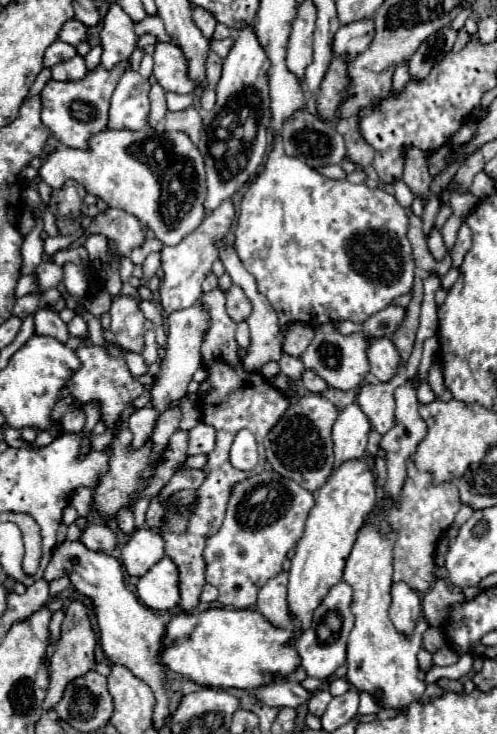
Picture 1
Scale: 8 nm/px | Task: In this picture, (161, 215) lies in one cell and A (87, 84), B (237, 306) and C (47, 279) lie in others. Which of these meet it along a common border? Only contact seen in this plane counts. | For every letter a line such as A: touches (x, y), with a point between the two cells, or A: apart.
A: touches (86, 142)
B: apart
C: apart

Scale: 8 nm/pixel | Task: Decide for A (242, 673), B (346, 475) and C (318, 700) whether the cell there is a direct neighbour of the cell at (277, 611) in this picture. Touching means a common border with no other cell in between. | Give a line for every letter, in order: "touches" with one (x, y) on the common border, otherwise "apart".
A: touches (270, 623)
B: touches (287, 603)
C: apart

